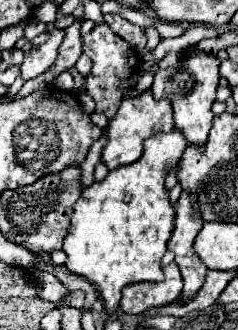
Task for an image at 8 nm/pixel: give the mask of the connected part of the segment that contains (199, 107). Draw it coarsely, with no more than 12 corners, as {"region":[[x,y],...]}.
{"region":[[203,51],[179,61],[195,85],[173,95],[175,127],[191,145],[207,141],[219,59]]}

